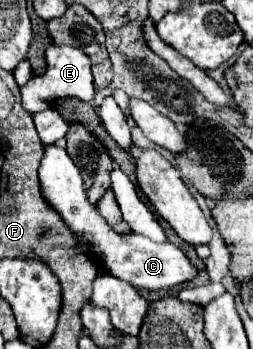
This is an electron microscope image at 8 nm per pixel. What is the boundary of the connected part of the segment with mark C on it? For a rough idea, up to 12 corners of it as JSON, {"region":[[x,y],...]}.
{"region":[[56,144],[38,174],[78,248],[134,288],[198,276],[178,246],[114,232]]}

